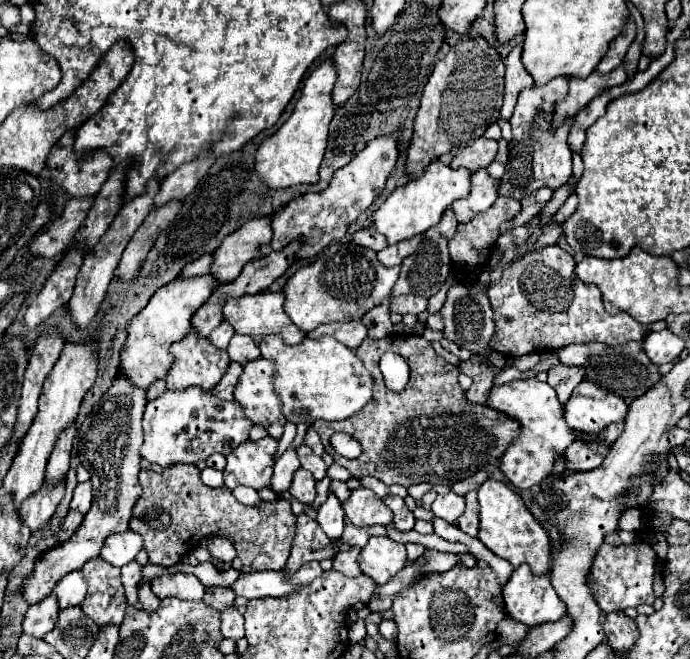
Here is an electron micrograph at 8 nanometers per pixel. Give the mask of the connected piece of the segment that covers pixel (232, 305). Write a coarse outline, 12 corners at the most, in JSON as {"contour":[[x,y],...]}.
{"contour":[[283,293],[229,299],[223,319],[235,333],[305,339],[283,311]]}

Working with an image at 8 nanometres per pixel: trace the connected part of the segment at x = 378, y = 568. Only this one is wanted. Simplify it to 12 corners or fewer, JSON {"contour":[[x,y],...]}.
{"contour":[[371,537],[359,569],[385,585],[407,563],[403,543]]}

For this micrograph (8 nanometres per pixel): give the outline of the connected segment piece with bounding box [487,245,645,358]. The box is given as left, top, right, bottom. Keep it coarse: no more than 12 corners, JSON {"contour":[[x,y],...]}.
{"contour":[[557,245],[507,263],[491,349],[643,341]]}

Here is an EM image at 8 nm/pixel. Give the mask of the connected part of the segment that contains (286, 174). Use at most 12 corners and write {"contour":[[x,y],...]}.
{"contour":[[335,65],[303,83],[291,117],[257,149],[271,189],[319,181]]}

